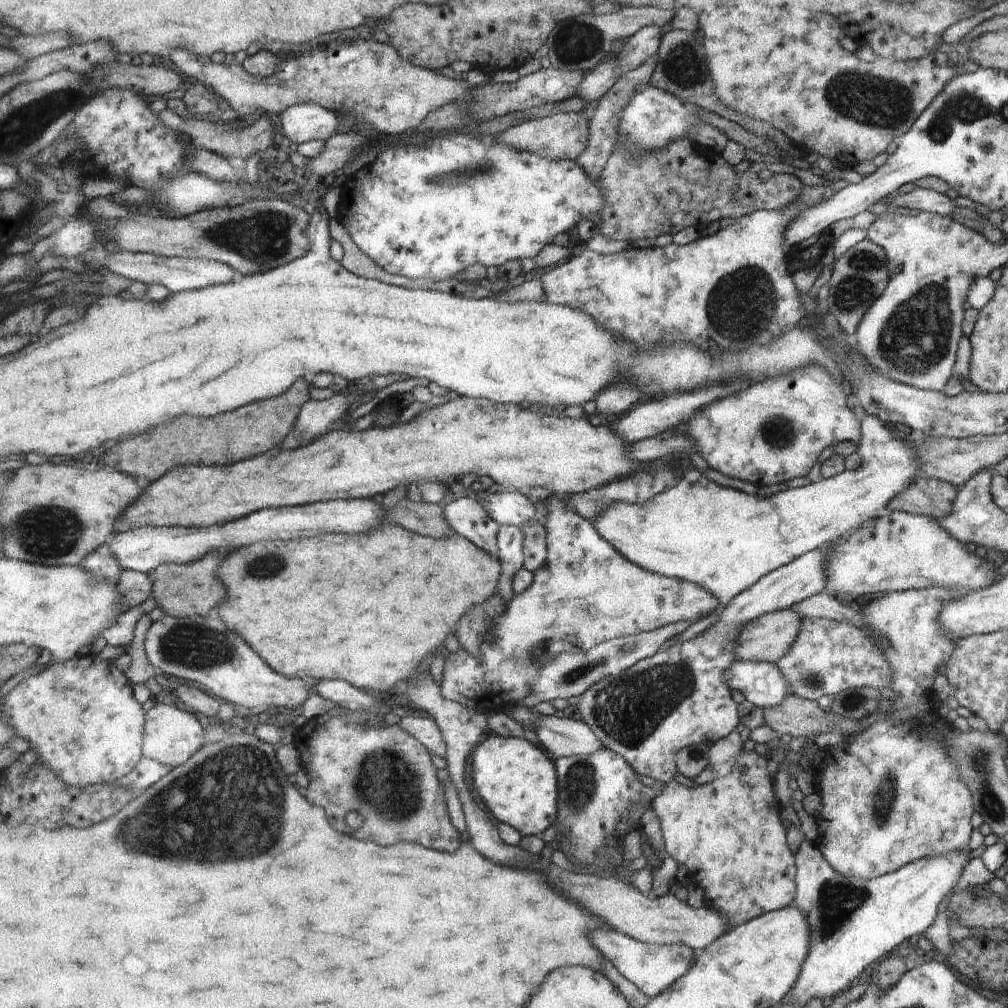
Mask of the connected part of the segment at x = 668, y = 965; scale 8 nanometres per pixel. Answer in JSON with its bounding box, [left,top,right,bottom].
[590,923,701,997]

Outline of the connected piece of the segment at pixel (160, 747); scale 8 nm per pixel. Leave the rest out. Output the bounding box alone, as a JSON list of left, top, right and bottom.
[145,698,208,768]

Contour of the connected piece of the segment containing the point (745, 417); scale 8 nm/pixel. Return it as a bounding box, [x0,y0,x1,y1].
[684,363,862,487]

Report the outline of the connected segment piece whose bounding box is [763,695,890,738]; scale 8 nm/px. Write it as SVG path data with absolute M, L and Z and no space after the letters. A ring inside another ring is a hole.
M789 695L782 704L773 706L770 709L764 709L763 717L765 724L770 726L772 730L775 730L778 735L787 735L789 738L794 738L798 736L805 737L809 734L818 736L839 729L842 730L843 736L848 736L848 734L850 734L850 736L856 736L856 734L863 732L864 728L868 728L876 721L890 716L872 713L868 715L865 720L855 723L855 721L850 721L848 719L838 719L836 715L832 714L831 710L825 711L822 707L820 708L816 701L801 699L796 695Z

